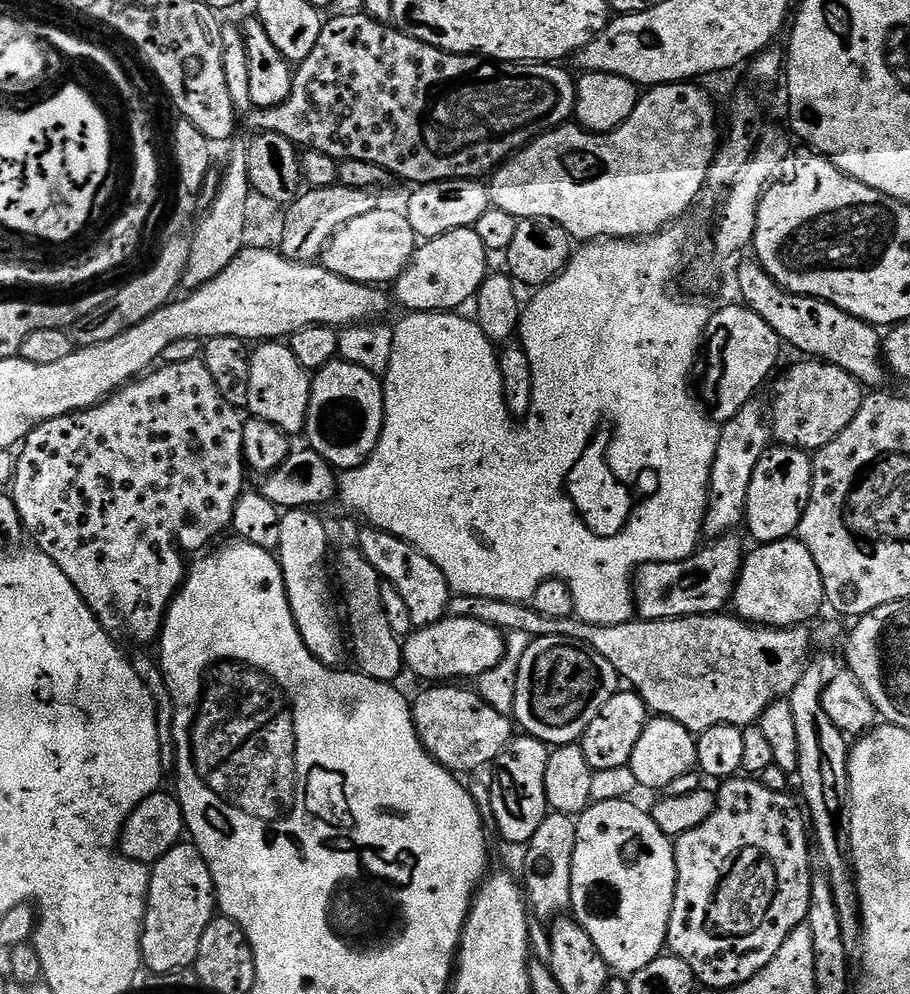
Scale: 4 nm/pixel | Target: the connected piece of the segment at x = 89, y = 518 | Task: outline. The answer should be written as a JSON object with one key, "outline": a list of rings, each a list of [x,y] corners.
{"outline":[[[197,358],[190,362],[182,362],[181,364],[164,364],[155,370],[149,371],[147,374],[139,377],[135,382],[129,382],[119,389],[115,394],[107,397],[103,402],[94,408],[85,408],[82,412],[74,412],[71,416],[63,416],[62,418],[54,418],[45,424],[39,424],[37,428],[29,434],[22,442],[18,455],[14,460],[14,475],[10,480],[10,495],[13,502],[18,506],[18,514],[20,522],[24,525],[27,535],[37,540],[39,551],[45,552],[50,558],[54,558],[54,562],[62,570],[62,574],[66,574],[66,578],[70,578],[70,582],[74,582],[74,586],[78,590],[78,594],[82,594],[82,598],[90,606],[93,614],[100,619],[100,627],[109,634],[117,634],[116,632],[129,632],[134,639],[140,644],[148,644],[159,637],[163,626],[164,617],[167,613],[169,604],[172,603],[177,592],[180,591],[186,579],[186,564],[184,568],[184,556],[180,552],[196,552],[199,548],[207,549],[212,539],[223,530],[228,528],[232,523],[232,515],[235,512],[235,506],[240,500],[240,496],[246,491],[244,485],[244,472],[246,473],[246,465],[244,462],[244,451],[242,450],[242,430],[244,429],[245,417],[242,415],[241,409],[230,406],[230,402],[226,402],[226,398],[222,398],[222,390],[218,390],[218,386],[214,386],[214,378],[210,378],[210,370],[206,370],[203,359]]]}

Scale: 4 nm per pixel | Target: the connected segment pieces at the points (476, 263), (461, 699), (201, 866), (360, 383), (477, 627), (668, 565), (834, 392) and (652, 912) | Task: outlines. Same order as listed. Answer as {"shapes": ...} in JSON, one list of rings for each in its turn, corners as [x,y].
{"shapes":[[[[459,228],[433,240],[425,240],[412,255],[412,261],[394,281],[396,296],[408,312],[460,310],[475,297],[485,276],[489,275],[490,253],[482,246],[475,228]]],[[[428,686],[425,692],[414,696],[416,732],[424,743],[424,749],[443,768],[453,774],[476,772],[491,765],[502,750],[514,739],[514,720],[511,715],[499,713],[486,703],[480,694],[468,688],[456,686]]],[[[191,842],[175,844],[150,868],[148,912],[140,939],[143,967],[152,974],[191,969],[198,958],[198,942],[202,942],[202,934],[206,934],[206,926],[210,926],[217,912],[216,883],[202,854]]],[[[339,358],[312,376],[308,407],[307,447],[336,470],[362,466],[378,446],[384,425],[384,386],[381,377]]],[[[452,616],[445,618],[438,624],[420,626],[413,631],[412,635],[403,641],[404,663],[407,671],[416,676],[428,680],[424,682],[452,682],[455,676],[471,676],[477,678],[492,670],[503,662],[505,633],[494,626],[486,626],[486,622],[478,622],[474,618],[458,618]]],[[[736,534],[705,543],[687,560],[643,564],[635,569],[632,594],[634,608],[641,620],[678,620],[681,616],[710,616],[729,607],[736,580],[744,565],[746,547]]],[[[815,358],[803,362],[794,365],[776,384],[776,397],[770,400],[772,434],[777,445],[819,450],[854,422],[866,392],[859,380],[838,366]]],[[[631,799],[615,800],[614,802],[593,802],[589,804],[586,811],[581,812],[576,820],[576,829],[578,830],[578,842],[574,846],[574,866],[572,867],[572,907],[571,915],[576,923],[581,924],[594,938],[594,946],[598,946],[598,954],[608,964],[613,973],[623,974],[630,977],[642,966],[650,966],[654,958],[658,958],[665,951],[668,942],[668,927],[670,926],[670,914],[674,906],[674,894],[676,893],[676,859],[674,858],[674,844],[670,837],[662,831],[657,825],[656,820],[652,817],[651,811],[639,808],[638,805],[632,804]]]]}

